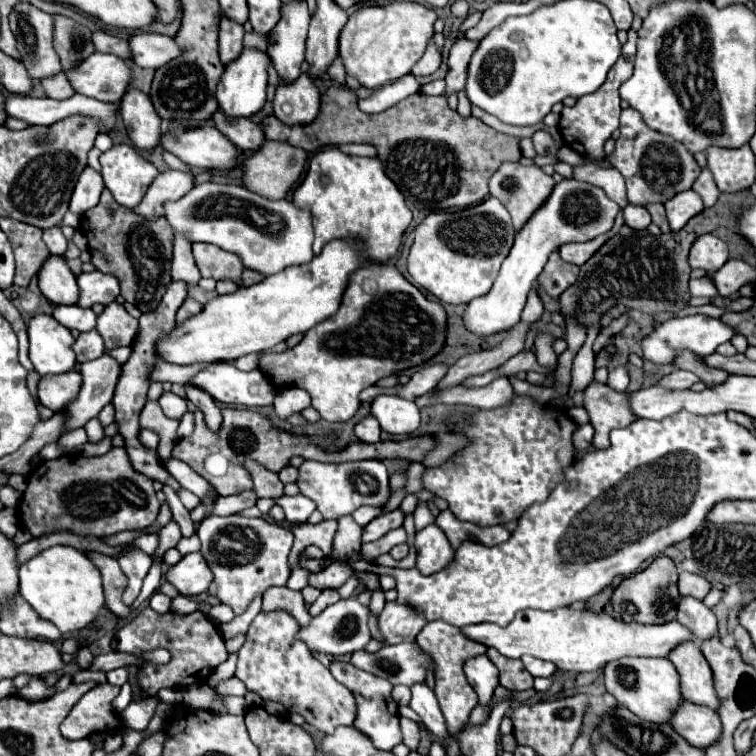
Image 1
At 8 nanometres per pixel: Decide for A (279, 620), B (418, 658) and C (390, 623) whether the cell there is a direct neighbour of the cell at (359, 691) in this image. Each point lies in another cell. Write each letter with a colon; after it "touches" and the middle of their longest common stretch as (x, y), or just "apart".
A: touches (348, 690)
B: touches (372, 673)
C: apart

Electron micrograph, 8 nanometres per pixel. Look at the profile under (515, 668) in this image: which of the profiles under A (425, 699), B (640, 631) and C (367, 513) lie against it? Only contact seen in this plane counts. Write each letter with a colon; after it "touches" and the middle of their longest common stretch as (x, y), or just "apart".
A: apart
B: touches (503, 654)
C: apart

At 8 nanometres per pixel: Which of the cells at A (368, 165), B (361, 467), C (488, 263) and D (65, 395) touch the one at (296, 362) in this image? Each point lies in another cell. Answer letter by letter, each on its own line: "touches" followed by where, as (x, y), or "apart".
A: touches (380, 261)
B: apart
C: touches (418, 287)
D: apart

